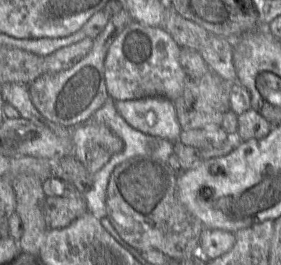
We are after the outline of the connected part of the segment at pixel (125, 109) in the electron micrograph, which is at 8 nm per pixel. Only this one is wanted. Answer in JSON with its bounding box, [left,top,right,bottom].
[114,97,182,141]

